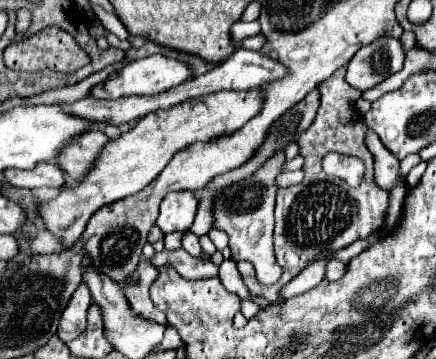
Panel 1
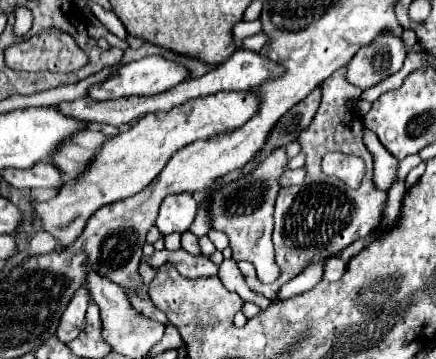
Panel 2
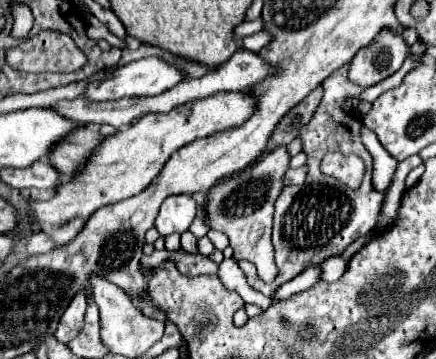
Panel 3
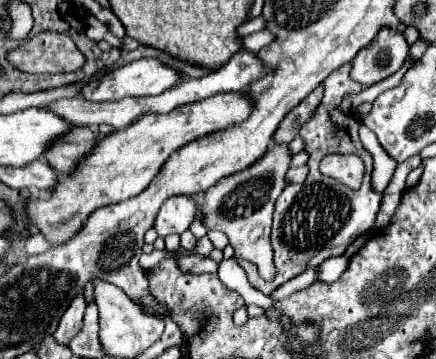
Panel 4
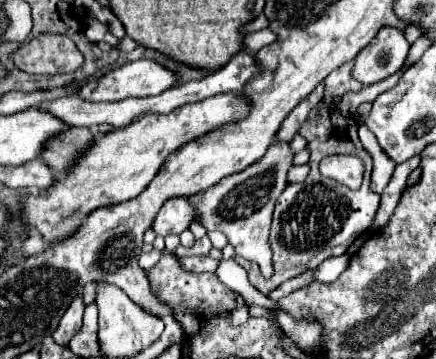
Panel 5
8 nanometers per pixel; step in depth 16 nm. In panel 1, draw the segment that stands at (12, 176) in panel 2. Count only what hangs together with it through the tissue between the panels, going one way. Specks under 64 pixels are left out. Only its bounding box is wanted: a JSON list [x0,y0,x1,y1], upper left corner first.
[4,162,66,188]

